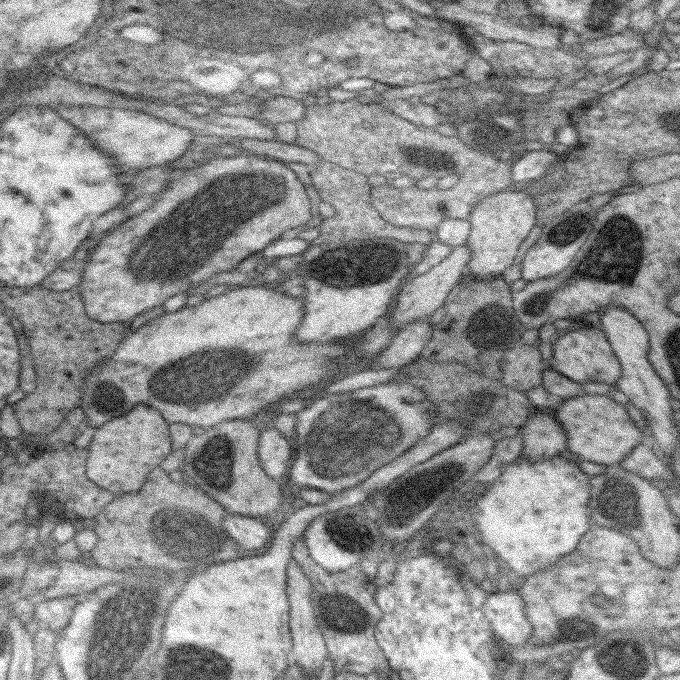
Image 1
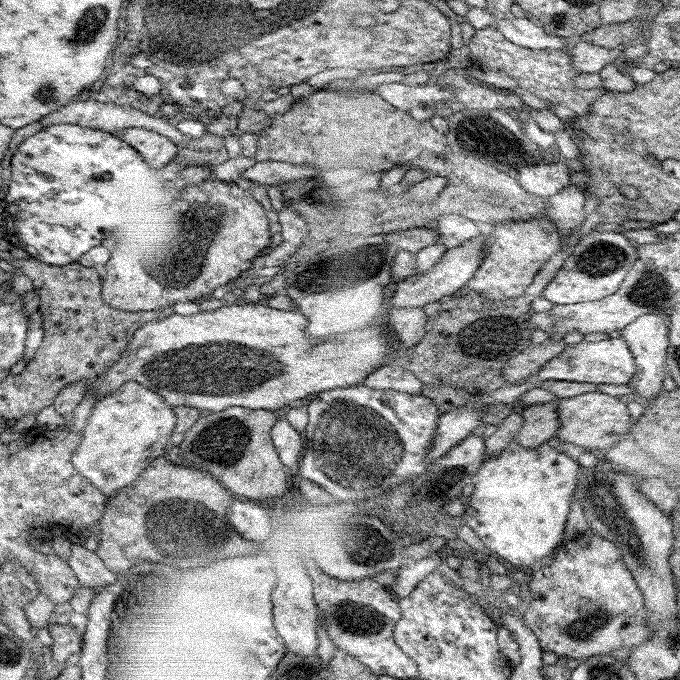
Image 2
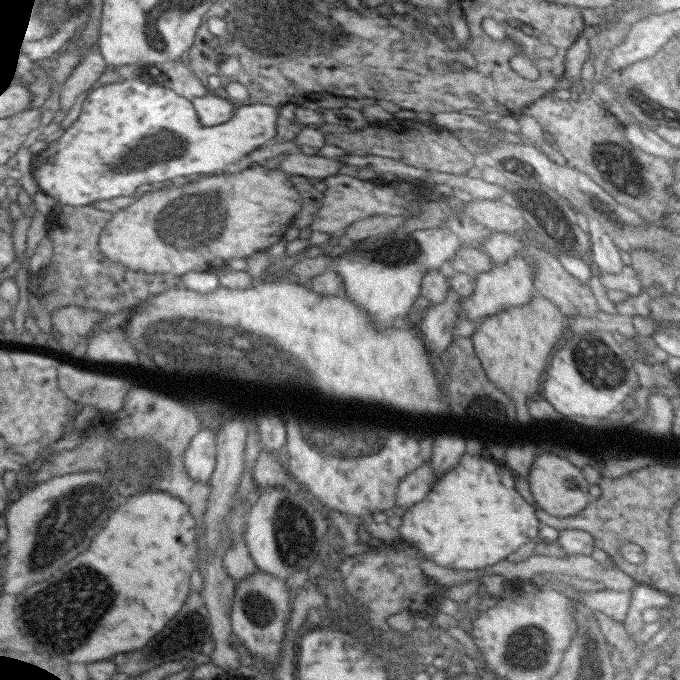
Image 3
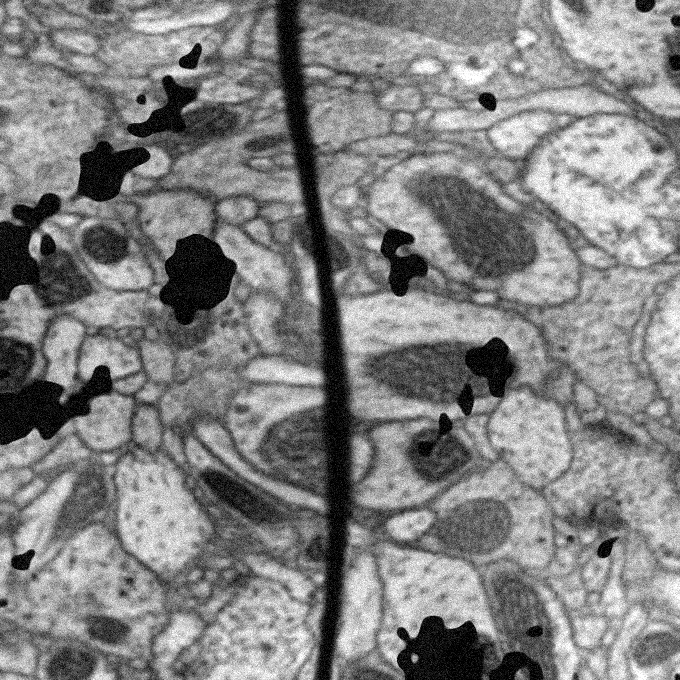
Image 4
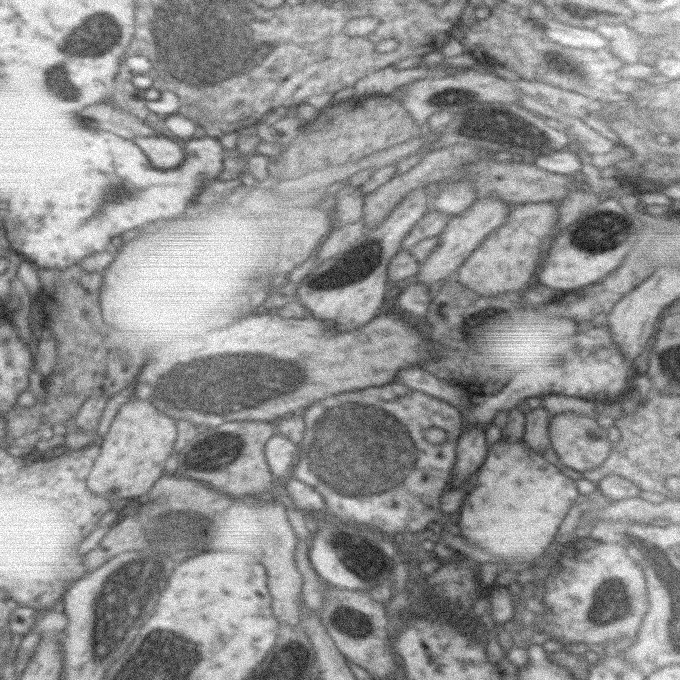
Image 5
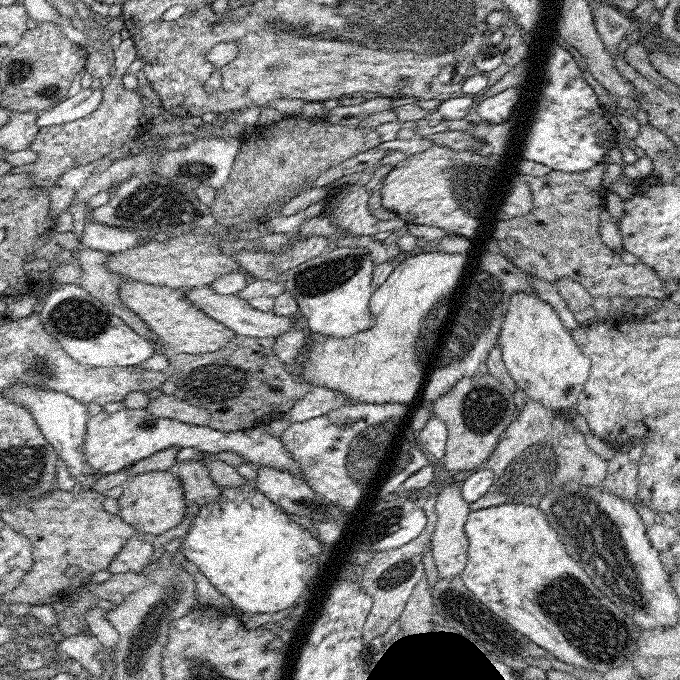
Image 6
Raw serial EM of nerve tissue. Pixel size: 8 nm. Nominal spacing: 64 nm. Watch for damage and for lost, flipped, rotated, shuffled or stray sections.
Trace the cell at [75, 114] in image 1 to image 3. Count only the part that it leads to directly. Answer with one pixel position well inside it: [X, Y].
[211, 110]

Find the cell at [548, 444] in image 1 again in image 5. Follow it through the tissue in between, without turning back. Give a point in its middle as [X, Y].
[534, 434]

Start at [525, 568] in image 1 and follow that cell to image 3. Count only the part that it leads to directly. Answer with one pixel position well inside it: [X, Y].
[476, 517]

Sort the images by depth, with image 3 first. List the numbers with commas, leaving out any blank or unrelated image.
3, 5, 6, 2, 4, 1

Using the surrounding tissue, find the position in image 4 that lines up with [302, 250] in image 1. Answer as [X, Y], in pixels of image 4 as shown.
[366, 245]

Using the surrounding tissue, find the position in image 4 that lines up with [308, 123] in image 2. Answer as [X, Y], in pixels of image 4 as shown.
[337, 110]

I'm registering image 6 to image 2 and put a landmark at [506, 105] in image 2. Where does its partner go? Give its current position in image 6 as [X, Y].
[126, 170]

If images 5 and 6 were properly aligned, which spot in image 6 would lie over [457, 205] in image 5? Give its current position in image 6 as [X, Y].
[222, 283]

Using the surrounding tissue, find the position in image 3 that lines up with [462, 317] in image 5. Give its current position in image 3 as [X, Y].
[467, 392]

